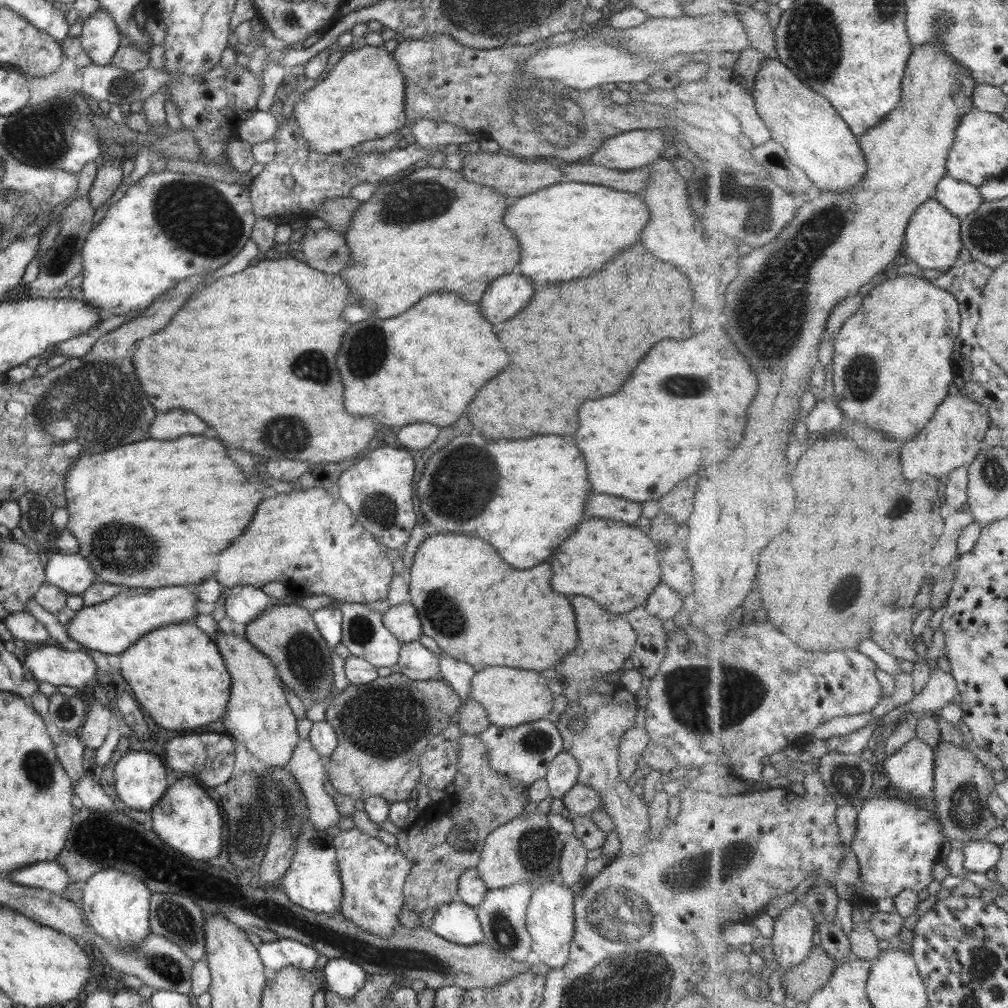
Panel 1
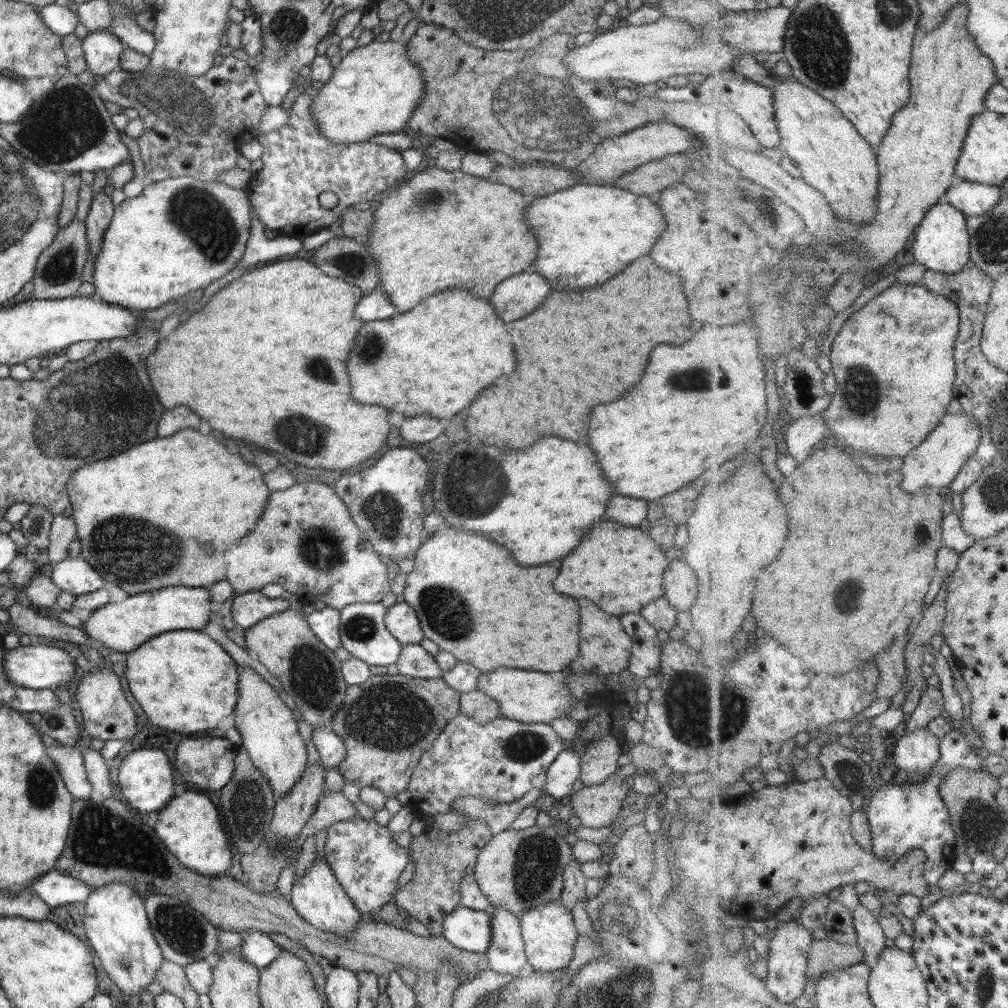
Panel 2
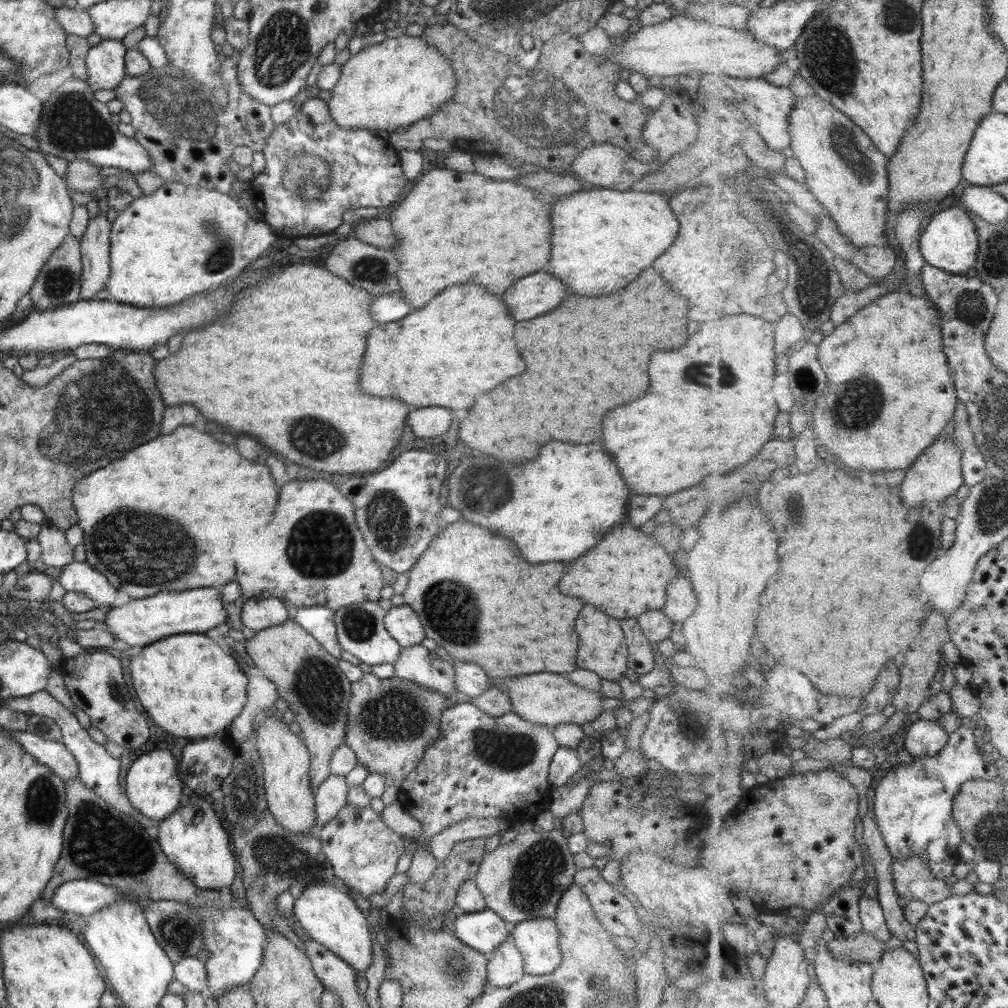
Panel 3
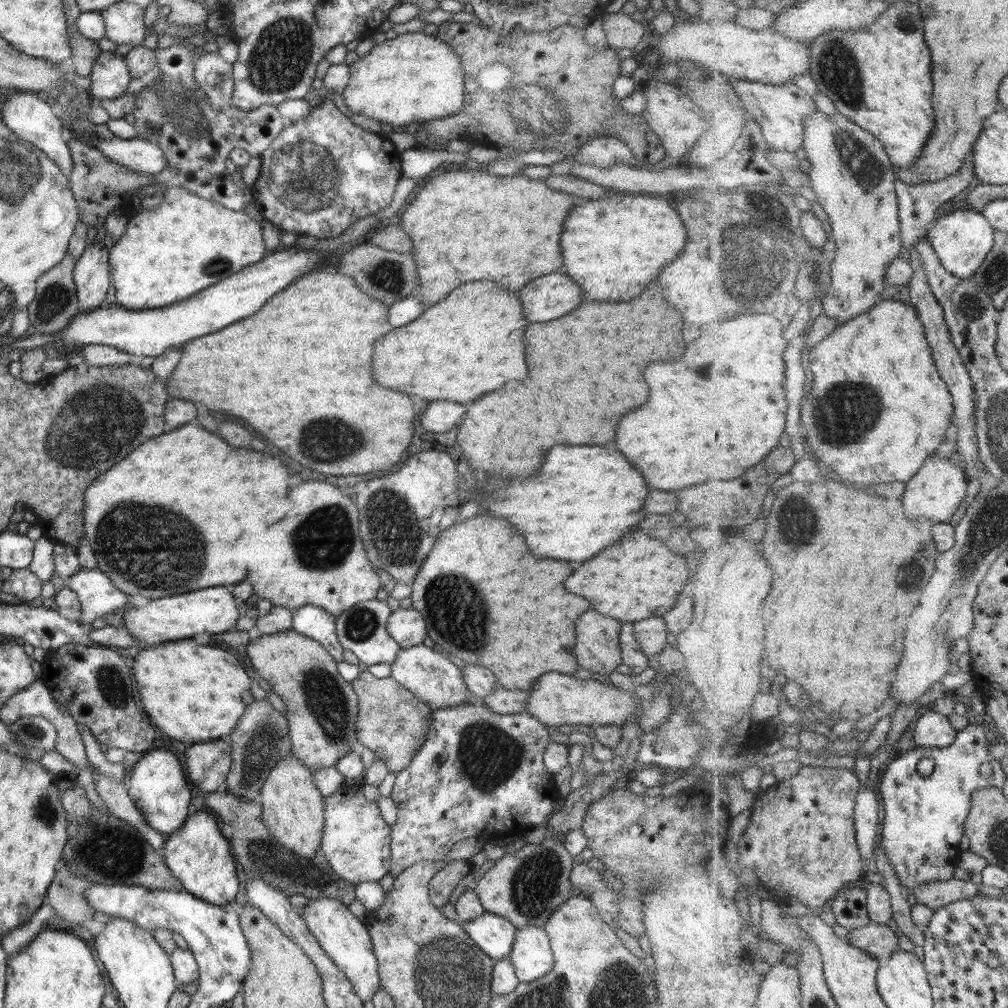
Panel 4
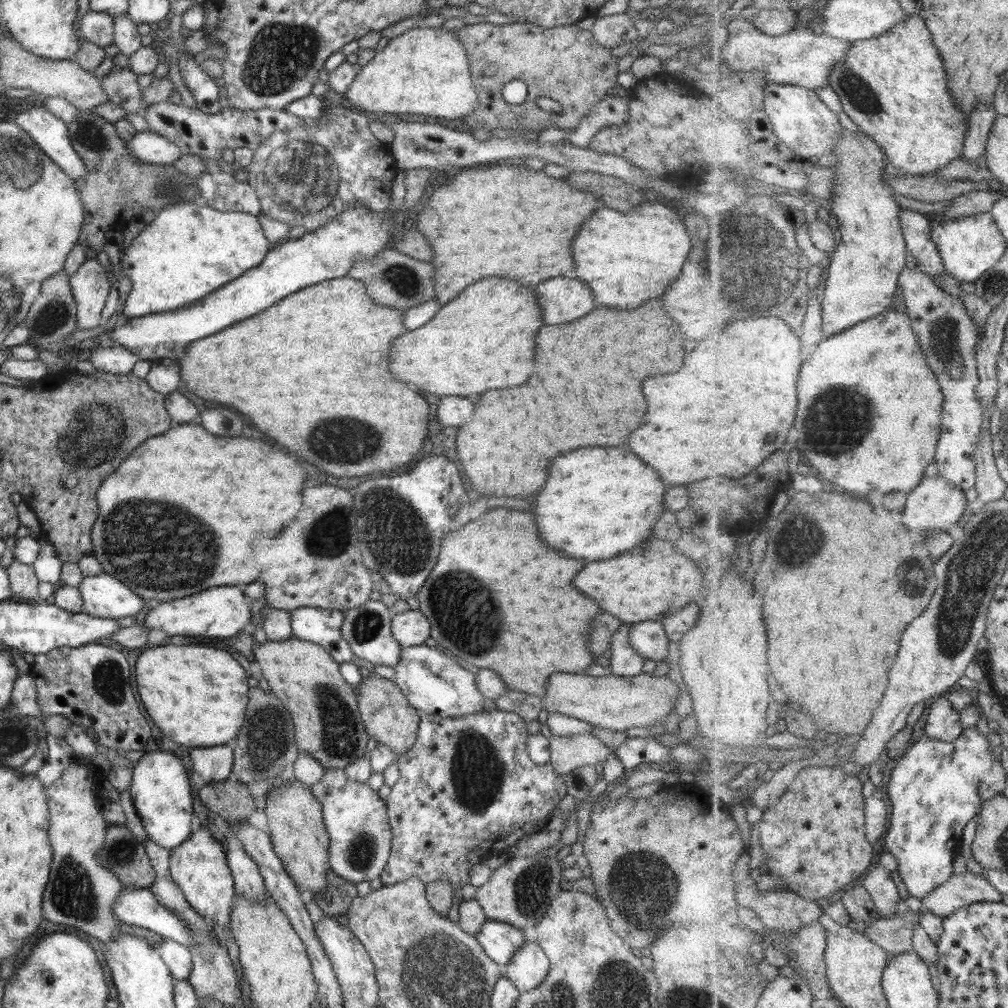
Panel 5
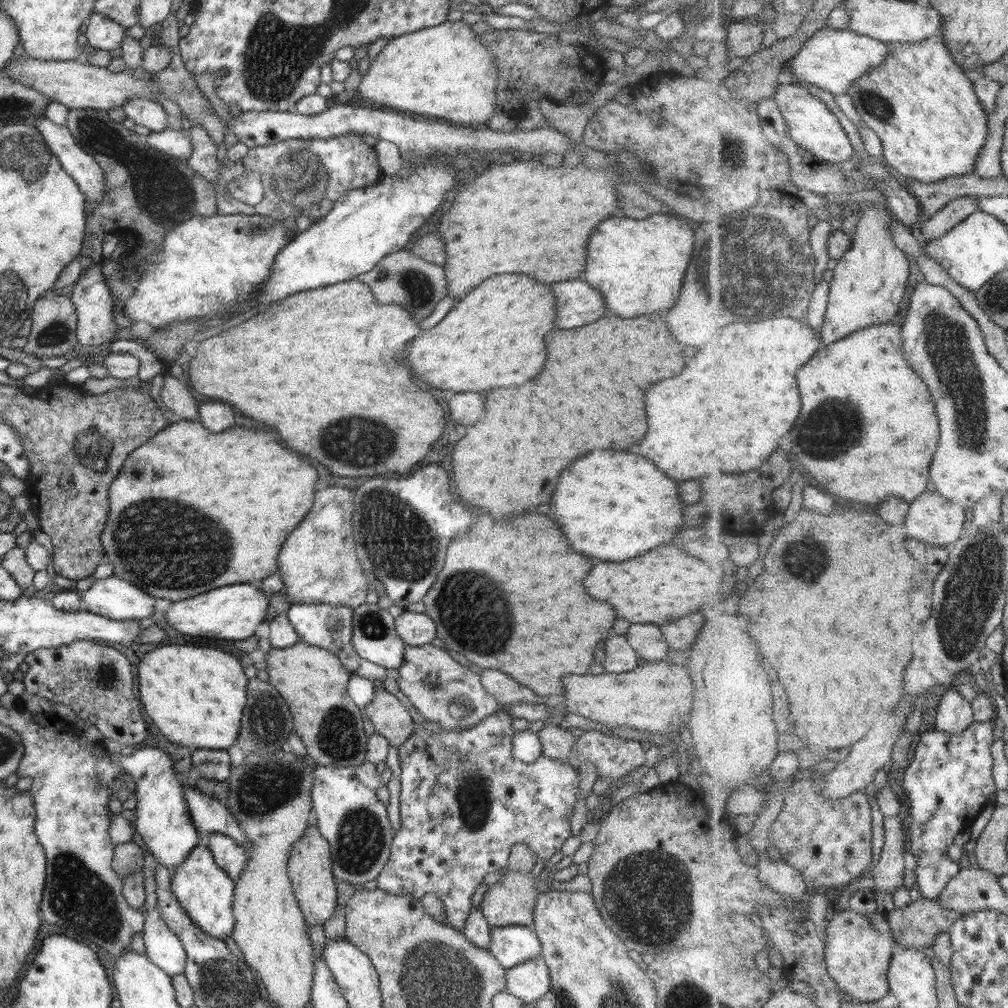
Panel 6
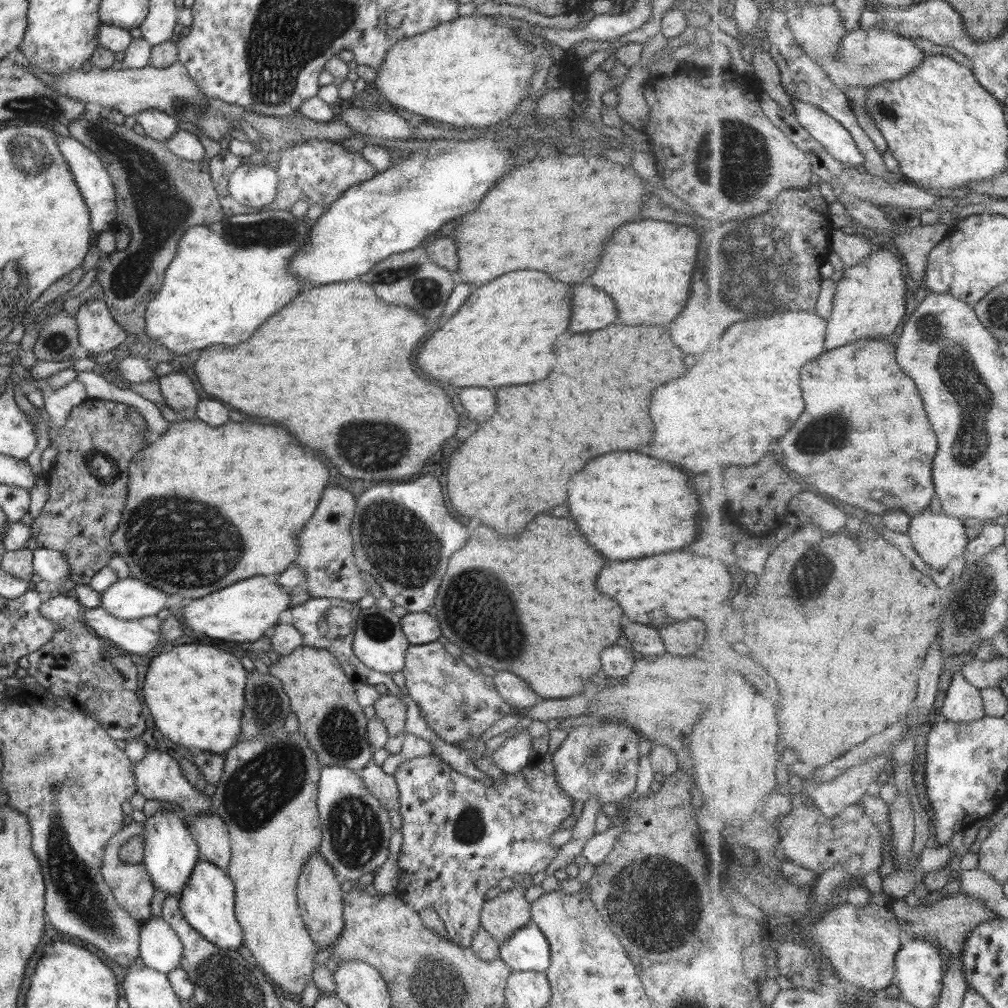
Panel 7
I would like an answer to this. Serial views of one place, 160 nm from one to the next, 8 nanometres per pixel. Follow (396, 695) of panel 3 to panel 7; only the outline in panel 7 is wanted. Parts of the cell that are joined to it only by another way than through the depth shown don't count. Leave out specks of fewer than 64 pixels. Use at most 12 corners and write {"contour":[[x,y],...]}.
{"contour":[[392,694],[373,703],[373,718],[389,737],[405,731],[405,705]]}

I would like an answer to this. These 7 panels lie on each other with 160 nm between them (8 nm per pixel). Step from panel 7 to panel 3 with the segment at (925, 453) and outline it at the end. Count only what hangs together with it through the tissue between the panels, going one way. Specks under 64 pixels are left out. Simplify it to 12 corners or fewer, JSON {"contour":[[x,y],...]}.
{"contour":[[891,291],[818,345],[819,446],[907,470],[954,418],[943,318]]}

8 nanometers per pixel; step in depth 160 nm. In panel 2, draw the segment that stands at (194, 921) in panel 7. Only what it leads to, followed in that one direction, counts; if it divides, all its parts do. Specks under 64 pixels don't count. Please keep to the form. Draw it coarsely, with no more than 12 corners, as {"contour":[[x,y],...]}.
{"contour":[[184,791],[157,812],[159,840],[189,870],[231,864],[219,814]]}

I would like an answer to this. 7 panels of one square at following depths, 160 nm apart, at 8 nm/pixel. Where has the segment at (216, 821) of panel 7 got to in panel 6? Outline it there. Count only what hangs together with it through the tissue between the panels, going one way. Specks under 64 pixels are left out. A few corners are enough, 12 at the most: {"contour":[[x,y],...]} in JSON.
{"contour":[[211,832],[206,848],[215,864],[237,882],[247,863],[245,849]]}

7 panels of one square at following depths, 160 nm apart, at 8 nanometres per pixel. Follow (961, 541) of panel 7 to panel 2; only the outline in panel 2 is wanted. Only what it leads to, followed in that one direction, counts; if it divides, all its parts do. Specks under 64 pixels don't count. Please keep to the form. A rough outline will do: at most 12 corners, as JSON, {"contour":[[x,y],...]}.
{"contour":[[947,412],[905,457],[901,486],[949,487],[976,454],[980,424]]}

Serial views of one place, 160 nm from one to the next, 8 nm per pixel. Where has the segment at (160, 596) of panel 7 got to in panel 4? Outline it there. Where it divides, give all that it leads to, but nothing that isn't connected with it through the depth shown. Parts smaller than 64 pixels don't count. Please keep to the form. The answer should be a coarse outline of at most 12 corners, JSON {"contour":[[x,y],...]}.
{"contour":[[97,567],[65,579],[81,625],[125,606],[127,595]]}

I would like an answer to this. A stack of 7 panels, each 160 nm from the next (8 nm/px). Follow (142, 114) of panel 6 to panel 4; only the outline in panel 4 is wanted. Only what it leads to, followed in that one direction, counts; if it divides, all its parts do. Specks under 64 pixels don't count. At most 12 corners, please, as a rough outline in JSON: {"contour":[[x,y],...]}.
{"contour":[[101,51],[86,93],[93,102],[119,98],[131,80],[124,57]]}

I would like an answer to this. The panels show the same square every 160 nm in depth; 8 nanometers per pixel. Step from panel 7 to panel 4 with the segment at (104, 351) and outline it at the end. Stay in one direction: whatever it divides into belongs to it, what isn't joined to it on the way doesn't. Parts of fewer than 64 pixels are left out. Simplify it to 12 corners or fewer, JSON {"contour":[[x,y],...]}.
{"contour":[[94,241],[76,260],[79,311],[104,304],[108,252]]}

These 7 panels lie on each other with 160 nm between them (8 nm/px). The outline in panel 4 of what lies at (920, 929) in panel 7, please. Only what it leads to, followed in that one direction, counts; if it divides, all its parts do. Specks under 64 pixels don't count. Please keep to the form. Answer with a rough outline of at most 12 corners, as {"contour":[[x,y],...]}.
{"contour":[[873,921],[845,939],[877,958],[899,950],[895,930]]}

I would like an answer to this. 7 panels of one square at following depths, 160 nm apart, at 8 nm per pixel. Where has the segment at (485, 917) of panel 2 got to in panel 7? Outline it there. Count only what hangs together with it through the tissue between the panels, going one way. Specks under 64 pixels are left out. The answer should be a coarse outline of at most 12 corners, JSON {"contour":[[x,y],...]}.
{"contour":[[533,922],[498,946],[517,972],[545,972],[548,942]]}

